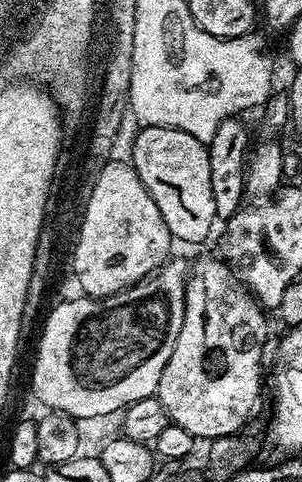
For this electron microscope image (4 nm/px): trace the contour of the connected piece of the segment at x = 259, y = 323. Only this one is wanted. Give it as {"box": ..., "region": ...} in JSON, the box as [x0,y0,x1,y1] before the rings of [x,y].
{"box":[158,255,266,442],"region":[[[217,255],[202,260],[198,265],[191,267],[186,281],[186,309],[184,310],[184,322],[180,330],[180,338],[176,338],[176,346],[172,350],[172,358],[168,358],[168,366],[164,366],[164,374],[160,374],[158,400],[163,404],[169,423],[176,426],[184,426],[188,434],[192,434],[199,441],[213,442],[222,436],[233,436],[241,433],[241,428],[250,420],[250,415],[258,408],[262,400],[262,351],[266,348],[266,316],[263,305],[259,303],[253,292],[246,287],[245,283],[236,275],[233,268],[225,259]]]}

